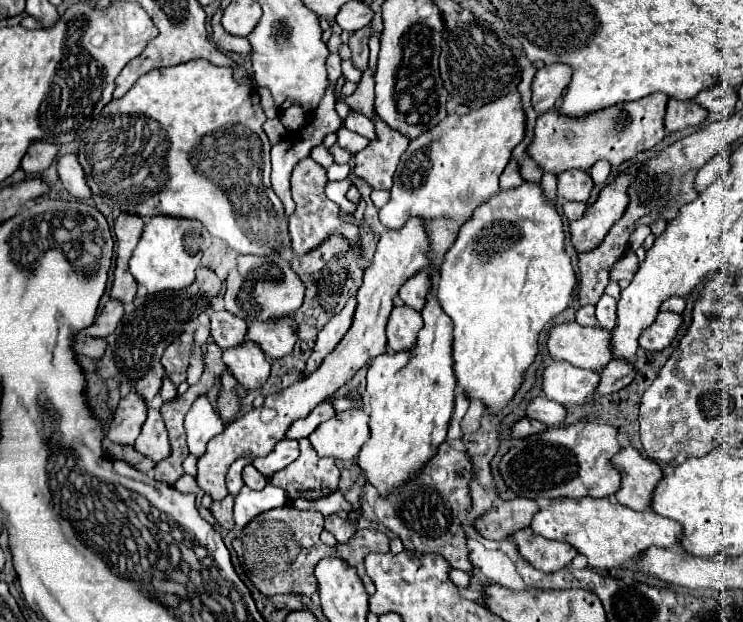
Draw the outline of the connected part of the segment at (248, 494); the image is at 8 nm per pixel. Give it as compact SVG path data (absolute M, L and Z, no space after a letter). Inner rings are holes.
M268 483L261 491L255 491L244 485L234 501L235 525L243 529L255 515L281 507L285 503L287 503L287 495L281 487Z

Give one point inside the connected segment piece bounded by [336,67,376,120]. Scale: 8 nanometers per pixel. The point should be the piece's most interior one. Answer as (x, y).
(362, 101)

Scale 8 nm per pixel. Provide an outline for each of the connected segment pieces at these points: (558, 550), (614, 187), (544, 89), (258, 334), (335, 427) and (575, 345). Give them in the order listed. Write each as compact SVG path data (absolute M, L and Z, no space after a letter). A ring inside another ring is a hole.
M531 527L517 531L513 539L521 557L525 557L535 569L543 573L555 573L567 567L577 555L577 549L569 547L569 543L551 541L541 535L535 535Z
M633 165L627 175L619 175L615 183L607 185L599 199L585 211L585 215L577 221L569 223L571 231L571 243L579 253L593 251L601 245L605 235L609 233L611 225L623 215L623 211L629 205L627 187L631 185L633 173L639 169L639 165Z
M563 63L541 67L533 79L533 107L535 107L535 111L545 113L545 111L553 109L555 103L561 99L565 87L569 85L571 75L573 75L573 69Z
M285 317L277 323L251 323L247 337L261 347L267 359L281 359L293 351L297 341L293 331L293 319Z
M359 409L341 411L329 421L321 423L309 441L319 457L333 459L355 459L369 439L369 415Z
M563 323L551 329L549 353L575 367L601 371L613 359L611 333L599 325L581 327L579 323Z

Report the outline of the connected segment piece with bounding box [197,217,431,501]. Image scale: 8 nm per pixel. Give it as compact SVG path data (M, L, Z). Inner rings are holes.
M421 217L409 219L403 227L397 231L387 229L381 233L381 239L377 243L377 253L373 257L371 267L363 275L363 285L357 291L357 311L353 317L351 329L345 333L341 343L323 359L323 363L317 367L317 371L305 375L301 381L293 383L291 387L265 397L265 405L259 409L251 409L241 419L233 421L221 435L209 441L207 453L197 463L197 483L199 487L209 493L215 501L229 495L225 487L225 475L233 461L241 457L265 457L273 451L273 447L285 439L285 431L291 427L293 421L309 415L313 407L317 407L321 401L327 401L333 397L343 385L351 381L351 377L367 365L377 355L385 353L387 337L385 327L389 321L389 315L393 311L393 299L397 297L401 285L417 275L417 271L427 269L431 265L429 259L429 235L425 231L425 223Z

